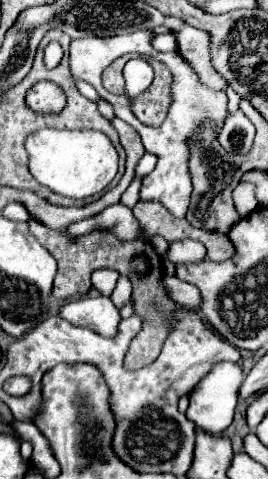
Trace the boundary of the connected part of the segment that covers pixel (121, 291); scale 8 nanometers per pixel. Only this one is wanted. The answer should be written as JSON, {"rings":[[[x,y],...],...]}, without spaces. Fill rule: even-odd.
{"rings":[[[120,276],[114,292],[110,294],[110,300],[114,302],[116,308],[122,308],[126,304],[126,300],[130,300],[130,294],[132,294],[132,282],[126,276]]]}

